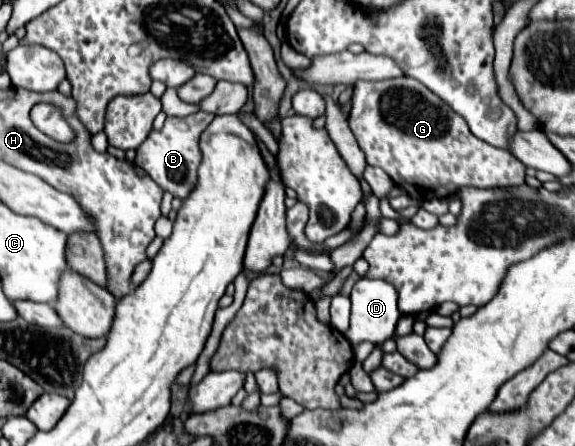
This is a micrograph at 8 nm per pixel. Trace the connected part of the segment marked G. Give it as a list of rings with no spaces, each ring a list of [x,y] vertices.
[[[359,80],[353,86],[353,108],[349,112],[349,128],[357,138],[369,166],[379,166],[387,176],[403,188],[411,198],[429,200],[453,196],[465,186],[473,188],[507,188],[525,182],[525,166],[503,148],[489,146],[475,138],[463,118],[459,118],[439,96],[425,86],[407,86],[403,80],[369,82]]]

